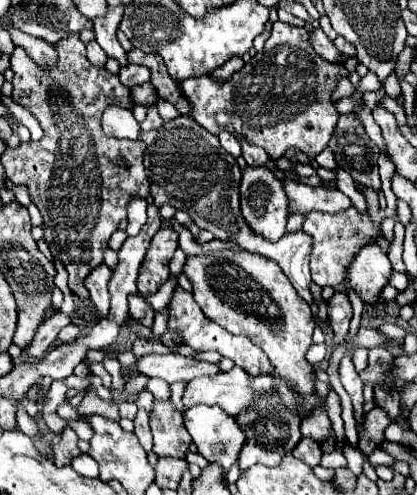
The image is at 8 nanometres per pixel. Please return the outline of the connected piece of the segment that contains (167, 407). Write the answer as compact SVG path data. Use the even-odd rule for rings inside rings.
M169 400L155 401L150 412L149 426L154 436L154 454L186 458L190 452L190 434L184 428L184 414Z

